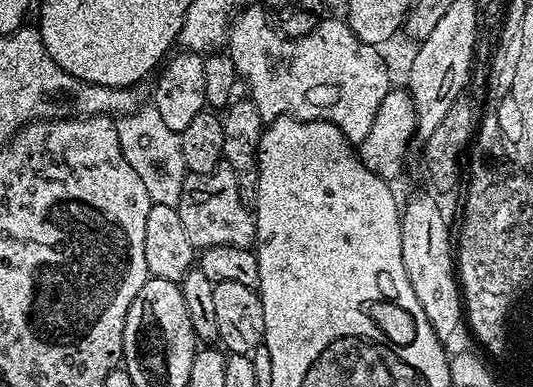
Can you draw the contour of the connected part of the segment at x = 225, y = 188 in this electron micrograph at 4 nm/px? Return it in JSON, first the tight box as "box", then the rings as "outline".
{"box":[177,167,257,250],"outline":[[[218,167],[212,173],[186,172],[181,198],[177,204],[179,220],[191,239],[194,250],[211,247],[250,248],[257,239],[257,222],[241,196],[236,175],[228,167]]]}

